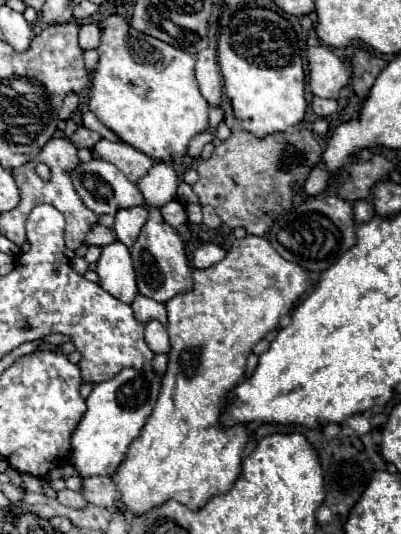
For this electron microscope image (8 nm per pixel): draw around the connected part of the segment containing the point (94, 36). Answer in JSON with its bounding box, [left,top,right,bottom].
[79,21,101,49]

